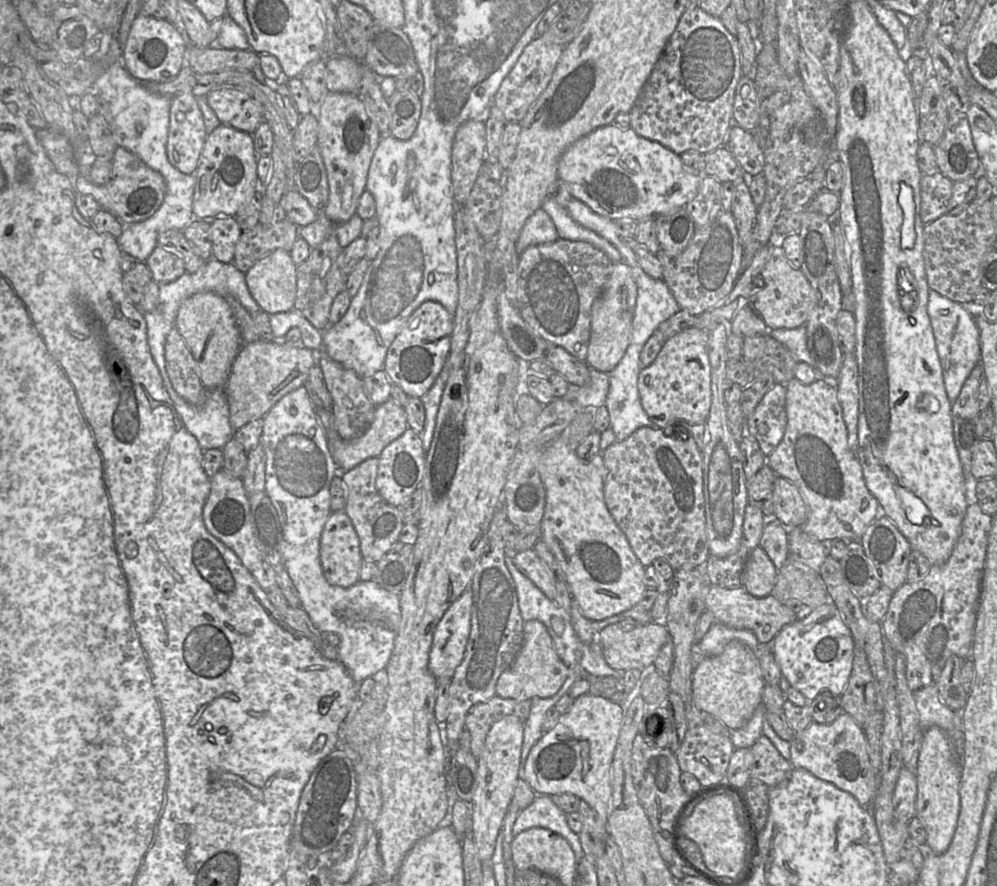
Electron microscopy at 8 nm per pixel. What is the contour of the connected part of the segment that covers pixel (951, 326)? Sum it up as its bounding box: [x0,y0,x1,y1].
[927,289,981,404]

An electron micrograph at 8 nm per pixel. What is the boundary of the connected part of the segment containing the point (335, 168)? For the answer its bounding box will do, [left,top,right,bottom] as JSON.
[317,92,380,224]

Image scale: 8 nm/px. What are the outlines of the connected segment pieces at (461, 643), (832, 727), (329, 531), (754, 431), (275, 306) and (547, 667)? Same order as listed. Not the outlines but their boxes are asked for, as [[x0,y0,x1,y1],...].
[[428,589,472,679],[790,714,877,806],[319,511,363,588],[747,383,786,456],[245,249,297,315],[495,620,568,700]]

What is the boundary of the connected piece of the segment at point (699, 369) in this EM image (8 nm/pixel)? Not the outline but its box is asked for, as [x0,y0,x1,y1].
[637,328,712,429]

